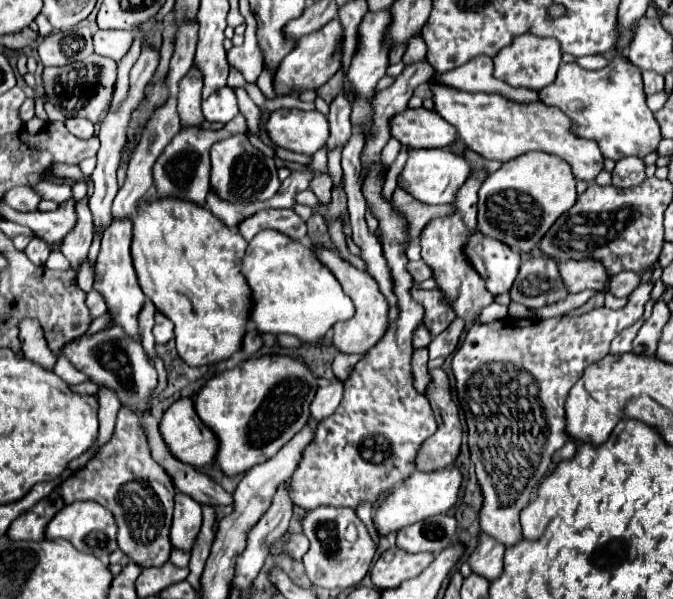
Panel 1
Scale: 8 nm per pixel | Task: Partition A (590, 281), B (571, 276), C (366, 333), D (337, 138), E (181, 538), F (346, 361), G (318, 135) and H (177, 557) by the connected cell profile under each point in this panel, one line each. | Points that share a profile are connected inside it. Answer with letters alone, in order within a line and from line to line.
A B
C
D
E
F
G
H

